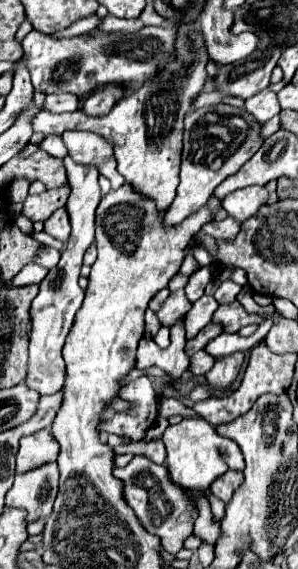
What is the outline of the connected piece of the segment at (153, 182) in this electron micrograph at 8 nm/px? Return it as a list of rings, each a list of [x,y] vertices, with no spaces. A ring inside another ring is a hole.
[[[180,26],[176,38],[176,58],[160,74],[160,78],[146,82],[136,92],[124,94],[116,108],[110,114],[100,118],[88,118],[82,112],[70,114],[52,114],[38,112],[32,118],[32,130],[42,132],[44,136],[56,134],[62,136],[64,130],[90,130],[108,140],[114,148],[114,158],[118,162],[118,172],[140,196],[156,204],[158,214],[168,210],[178,186],[180,170],[180,152],[182,152],[182,122],[184,114],[190,110],[192,98],[206,84],[206,62],[208,54],[204,52],[204,38],[196,32],[194,26]]]

